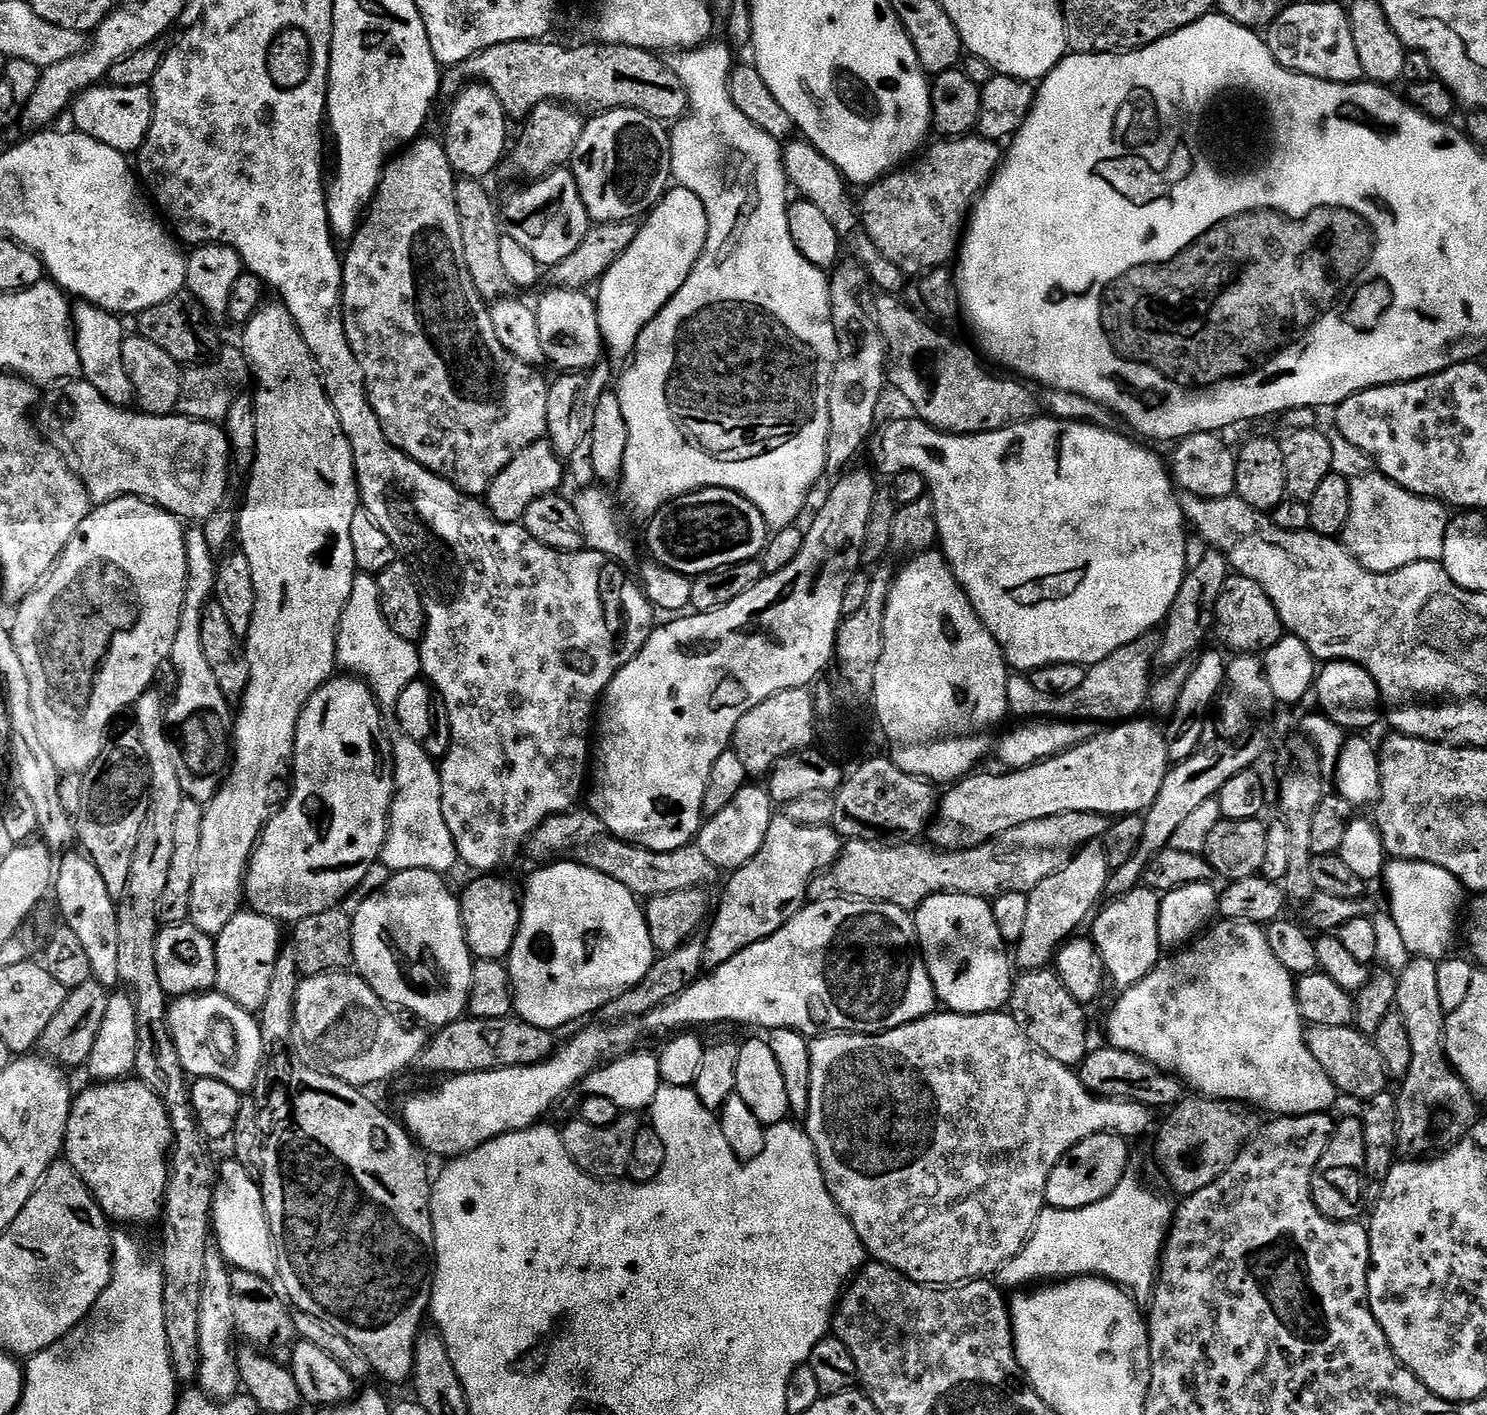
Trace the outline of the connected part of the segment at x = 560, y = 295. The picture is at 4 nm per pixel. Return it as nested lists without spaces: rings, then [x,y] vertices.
[[[553,287],[551,291],[535,305],[544,359],[549,365],[557,364],[561,373],[587,373],[606,352],[598,326],[596,301],[588,298],[584,290]]]

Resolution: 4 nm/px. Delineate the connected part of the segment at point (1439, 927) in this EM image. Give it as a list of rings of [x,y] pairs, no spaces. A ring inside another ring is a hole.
[[[1391,859],[1384,868],[1382,884],[1385,884],[1388,892],[1390,905],[1388,911],[1398,926],[1406,950],[1413,957],[1426,957],[1437,962],[1445,959],[1456,936],[1456,924],[1458,914],[1466,897],[1464,885],[1458,882],[1450,871],[1442,866],[1435,866],[1433,863],[1422,862],[1421,860],[1393,860]]]

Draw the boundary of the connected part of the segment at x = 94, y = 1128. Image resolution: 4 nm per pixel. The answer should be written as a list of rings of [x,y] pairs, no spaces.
[[[127,1078],[120,1080],[109,1080],[107,1082],[96,1082],[92,1084],[93,1088],[88,1088],[84,1093],[77,1095],[72,1101],[72,1109],[70,1110],[70,1118],[66,1126],[66,1134],[64,1135],[64,1151],[63,1159],[67,1160],[70,1166],[74,1166],[74,1170],[78,1170],[78,1174],[82,1178],[82,1182],[91,1190],[92,1196],[96,1199],[96,1205],[102,1211],[109,1221],[118,1223],[120,1226],[132,1226],[128,1224],[152,1224],[161,1219],[164,1211],[164,1195],[166,1194],[166,1186],[168,1185],[168,1170],[170,1167],[170,1153],[172,1150],[172,1123],[168,1117],[168,1111],[164,1103],[158,1098],[158,1094],[154,1094],[154,1090],[150,1090],[150,1086],[146,1086],[139,1078]]]

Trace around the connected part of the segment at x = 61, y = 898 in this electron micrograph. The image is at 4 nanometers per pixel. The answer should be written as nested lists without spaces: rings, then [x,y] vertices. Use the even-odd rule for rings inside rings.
[[[64,854],[58,860],[58,867],[54,872],[54,896],[56,892],[56,904],[60,907],[60,916],[62,919],[63,927],[74,930],[74,935],[82,942],[83,948],[86,949],[86,955],[90,958],[90,970],[92,971],[92,979],[96,980],[104,988],[112,990],[120,984],[120,979],[118,978],[118,914],[116,913],[118,904],[117,901],[110,894],[110,890],[106,890],[106,881],[103,880],[102,874],[98,874],[98,866],[94,866],[94,862],[86,854],[79,854],[80,856],[68,856],[72,854]]]

